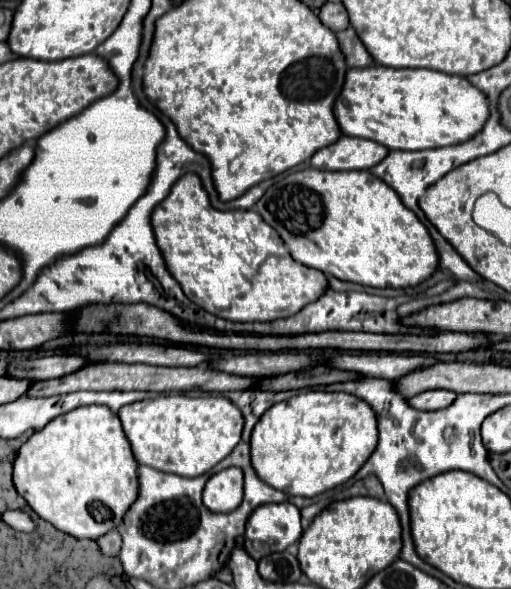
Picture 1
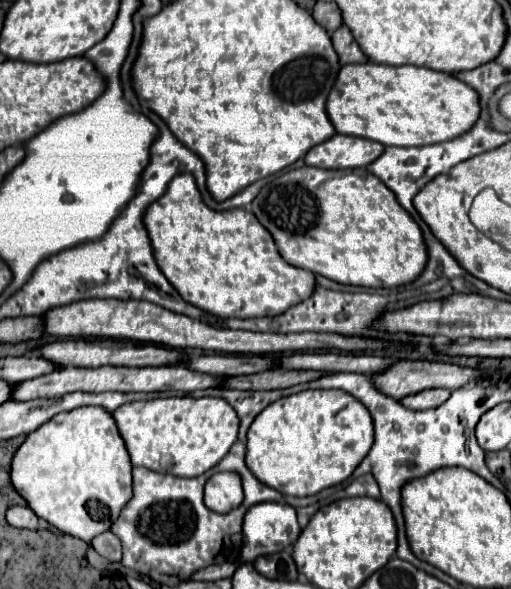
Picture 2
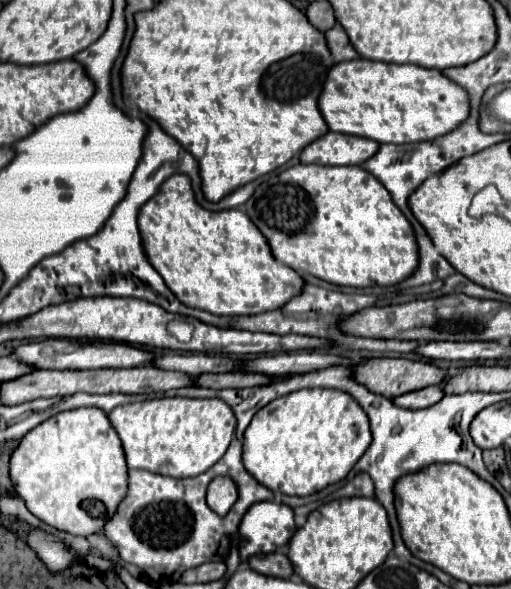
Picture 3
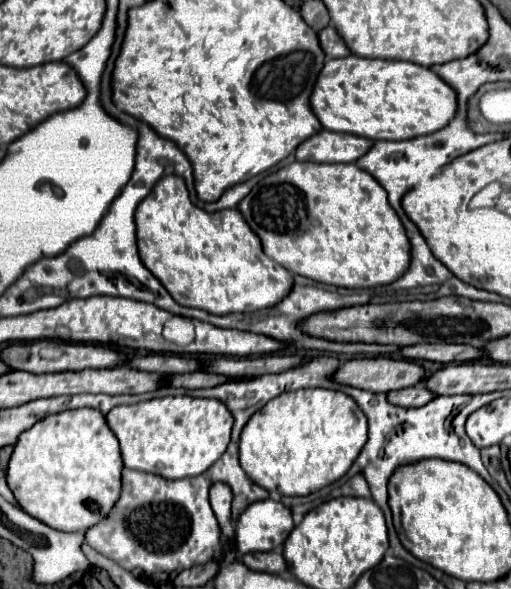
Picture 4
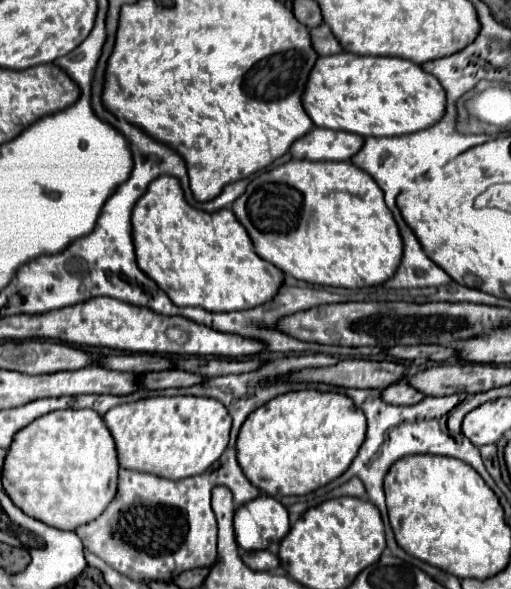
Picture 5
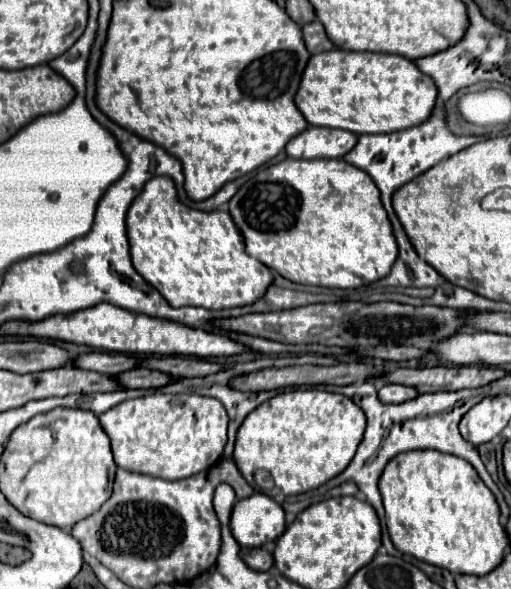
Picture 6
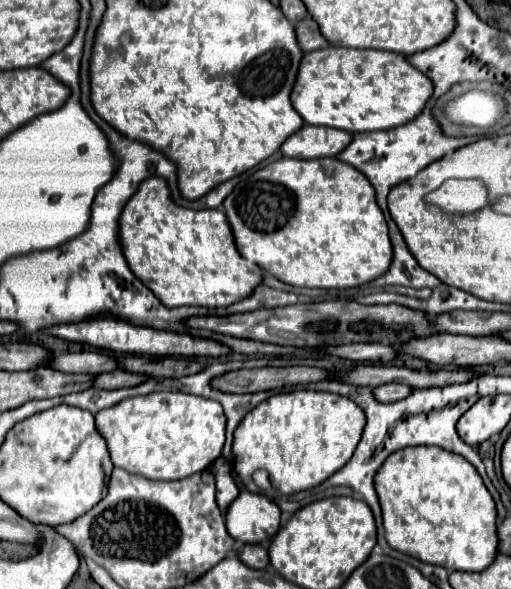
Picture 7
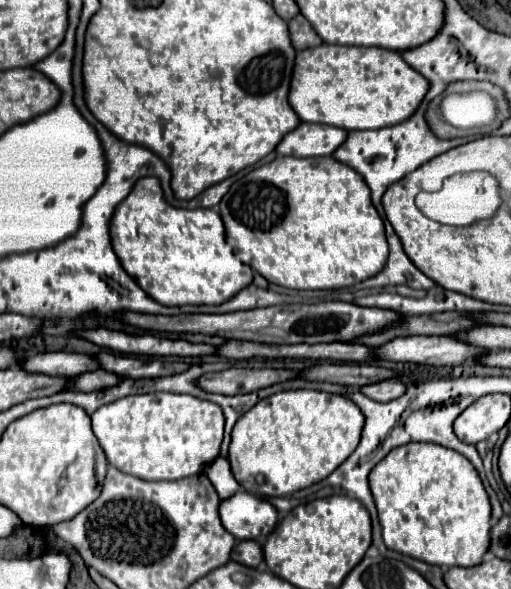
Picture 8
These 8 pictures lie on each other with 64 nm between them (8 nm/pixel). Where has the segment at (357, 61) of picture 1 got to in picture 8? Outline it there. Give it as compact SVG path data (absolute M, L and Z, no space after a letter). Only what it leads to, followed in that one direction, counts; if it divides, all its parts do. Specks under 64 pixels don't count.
M296 14L292 20L288 20L288 32L292 38L292 46L296 50L304 50L304 48L322 44L320 36L314 32L310 22L302 14Z

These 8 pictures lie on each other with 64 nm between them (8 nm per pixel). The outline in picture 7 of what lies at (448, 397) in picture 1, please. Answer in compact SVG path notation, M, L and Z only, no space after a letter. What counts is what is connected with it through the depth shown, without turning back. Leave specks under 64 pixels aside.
M396 382L382 384L372 390L372 394L378 402L396 402L396 400L402 400L404 396L408 396L410 392L412 392L412 388L408 388L406 384L396 384Z

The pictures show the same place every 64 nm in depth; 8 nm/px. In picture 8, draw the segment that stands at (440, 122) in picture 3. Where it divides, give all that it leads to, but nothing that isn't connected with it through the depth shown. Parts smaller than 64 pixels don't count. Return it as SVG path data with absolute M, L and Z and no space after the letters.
M320 44L296 52L288 102L302 122L330 124L344 130L394 126L414 114L428 92L428 82L398 52L366 46Z

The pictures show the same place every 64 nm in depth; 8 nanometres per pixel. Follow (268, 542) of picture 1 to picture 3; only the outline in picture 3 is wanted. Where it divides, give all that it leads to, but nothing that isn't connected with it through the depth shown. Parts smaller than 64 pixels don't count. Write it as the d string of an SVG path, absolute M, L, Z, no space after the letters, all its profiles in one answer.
M256 502L244 514L240 534L240 558L248 560L254 554L268 554L288 544L296 532L292 508L276 502Z

